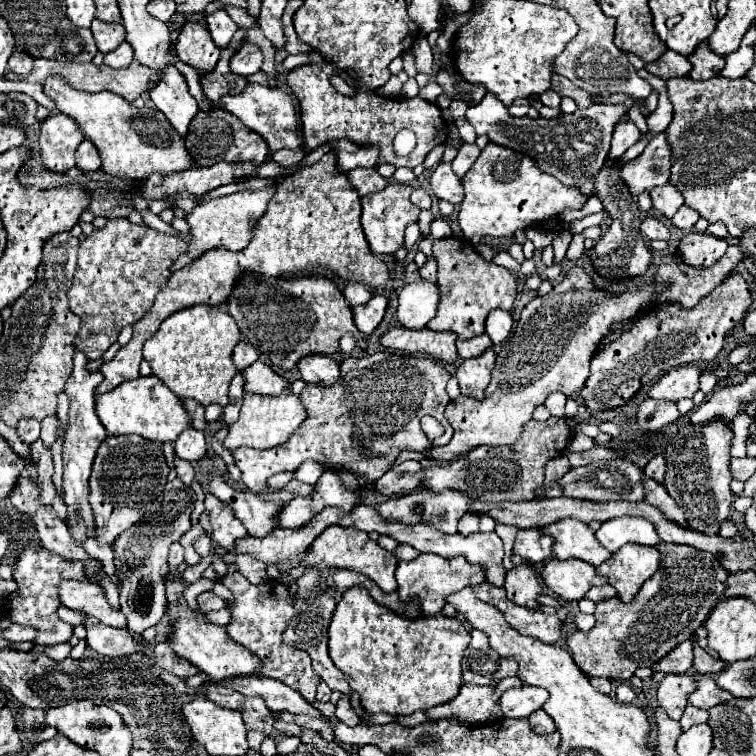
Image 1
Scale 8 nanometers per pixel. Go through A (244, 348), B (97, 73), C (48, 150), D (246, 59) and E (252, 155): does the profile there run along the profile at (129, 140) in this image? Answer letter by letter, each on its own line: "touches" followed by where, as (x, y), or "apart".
A: apart
B: touches (87, 91)
C: touches (75, 121)
D: apart
E: touches (188, 151)

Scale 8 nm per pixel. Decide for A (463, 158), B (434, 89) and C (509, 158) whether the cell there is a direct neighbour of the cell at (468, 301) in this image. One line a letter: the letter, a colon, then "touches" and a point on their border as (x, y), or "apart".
A: apart
B: apart
C: touches (468, 241)

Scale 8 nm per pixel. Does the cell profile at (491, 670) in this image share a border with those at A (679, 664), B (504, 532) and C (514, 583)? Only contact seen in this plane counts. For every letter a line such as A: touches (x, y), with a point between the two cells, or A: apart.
A: apart
B: apart
C: apart

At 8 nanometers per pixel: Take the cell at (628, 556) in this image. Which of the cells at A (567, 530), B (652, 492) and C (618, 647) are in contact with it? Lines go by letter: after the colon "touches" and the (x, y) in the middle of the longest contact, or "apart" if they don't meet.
A: touches (605, 560)
B: apart
C: touches (645, 582)

